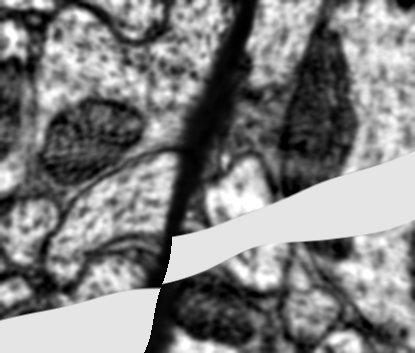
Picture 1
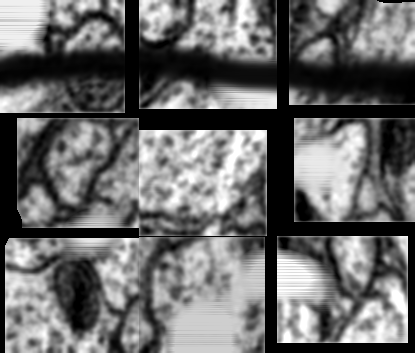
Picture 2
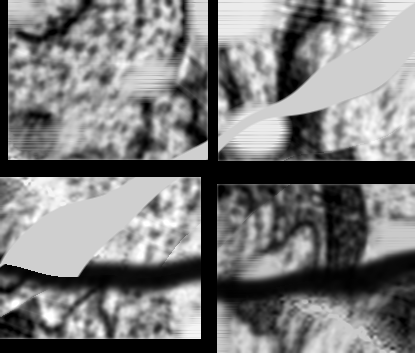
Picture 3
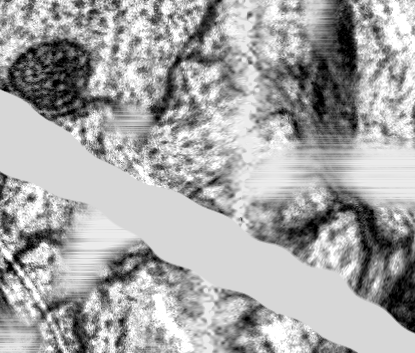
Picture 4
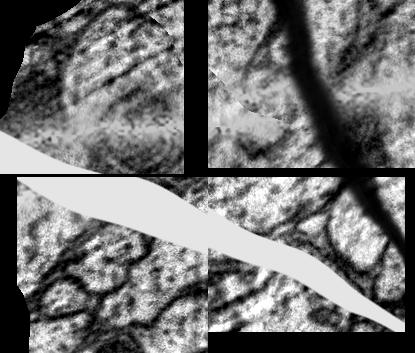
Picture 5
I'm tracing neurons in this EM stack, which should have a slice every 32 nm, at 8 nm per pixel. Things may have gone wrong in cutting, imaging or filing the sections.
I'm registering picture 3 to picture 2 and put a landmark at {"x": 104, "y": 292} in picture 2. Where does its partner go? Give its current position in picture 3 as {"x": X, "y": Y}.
{"x": 39, "y": 311}

